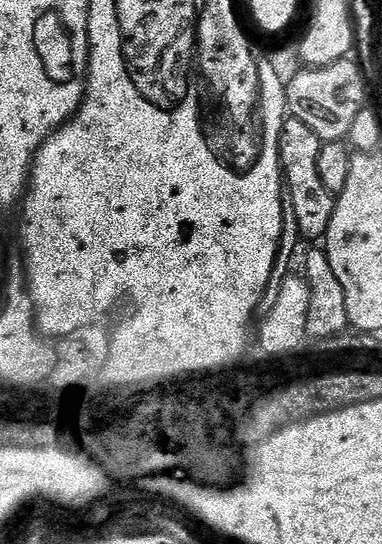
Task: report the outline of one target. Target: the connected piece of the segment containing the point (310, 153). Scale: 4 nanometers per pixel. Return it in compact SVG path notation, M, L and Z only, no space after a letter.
M291 118L285 119L280 131L280 170L282 182L290 190L300 235L305 241L312 240L308 242L316 242L327 236L330 218L334 218L336 196L330 190L326 190L326 185L322 183L322 178L318 174L318 154L322 150L324 143L325 141L318 138L318 134L314 134L314 130L310 130L310 126L306 126L306 122L298 122Z

